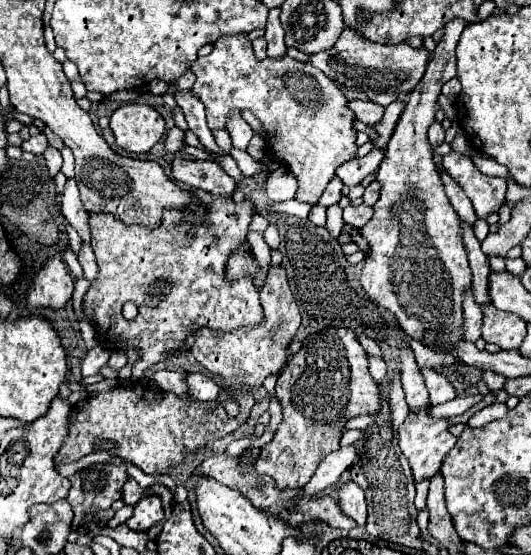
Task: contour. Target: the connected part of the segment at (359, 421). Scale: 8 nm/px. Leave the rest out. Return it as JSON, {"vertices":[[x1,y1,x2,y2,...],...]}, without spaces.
{"vertices":[[361,415,361,417,355,417,351,421,347,421,345,429,365,429,365,427,371,427,375,425,377,415]]}

